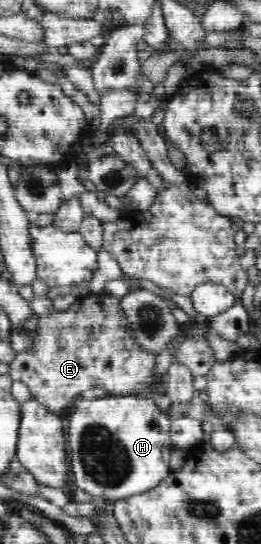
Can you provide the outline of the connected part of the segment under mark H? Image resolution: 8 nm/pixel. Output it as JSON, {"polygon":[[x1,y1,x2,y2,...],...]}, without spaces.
{"polygon":[[126,395,78,401,68,425,74,488,81,488,93,498,116,501,128,495,143,494,163,482,171,471,169,456,175,448,171,442,171,420,167,413,163,413,153,401]]}

